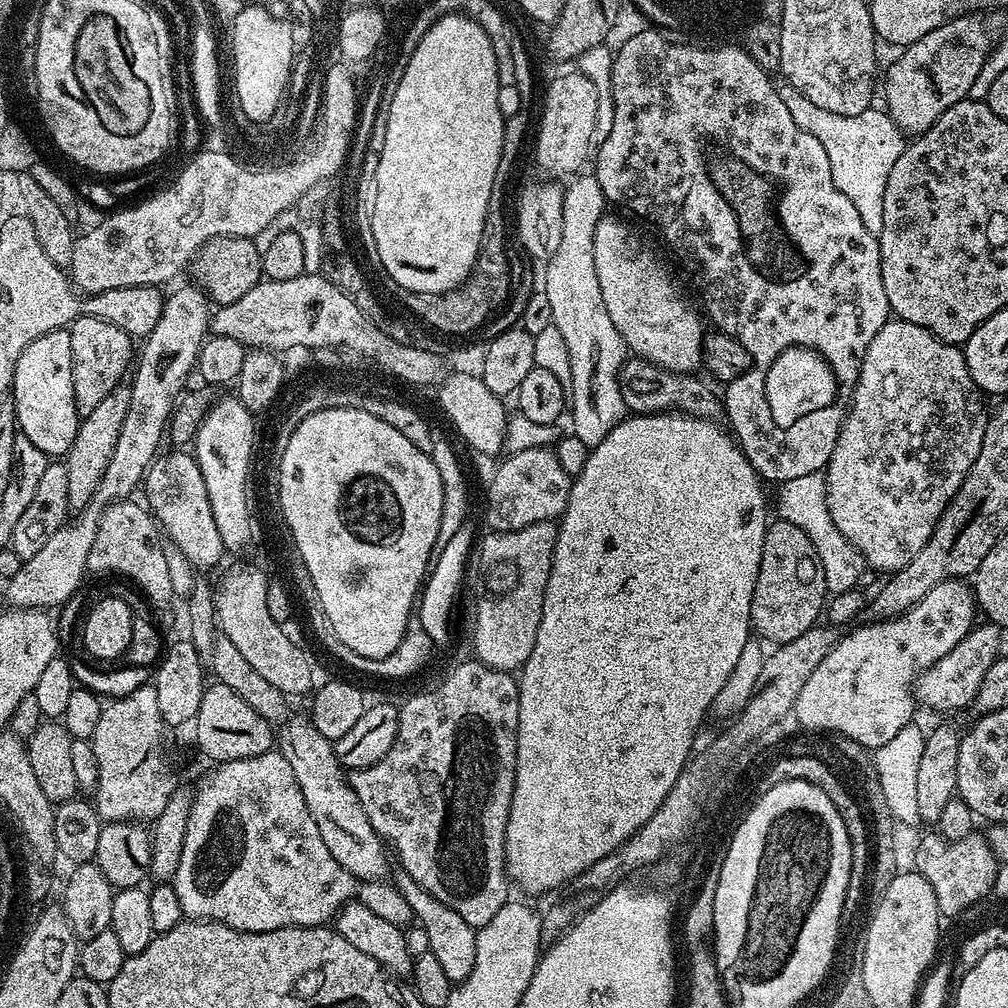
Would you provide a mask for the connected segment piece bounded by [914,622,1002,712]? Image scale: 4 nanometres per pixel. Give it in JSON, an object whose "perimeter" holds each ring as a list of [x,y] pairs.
{"perimeter":[[[980,622],[973,627],[972,631],[946,654],[946,658],[938,658],[934,666],[927,668],[921,676],[916,677],[914,696],[928,708],[936,712],[956,712],[973,703],[978,694],[978,686],[982,686],[982,678],[986,678],[986,670],[990,670],[992,663],[1001,655],[1000,636],[1001,629],[995,624]]]}

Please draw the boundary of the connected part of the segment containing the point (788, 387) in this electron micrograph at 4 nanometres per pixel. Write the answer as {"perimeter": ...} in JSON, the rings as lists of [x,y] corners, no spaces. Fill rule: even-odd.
{"perimeter":[[[792,342],[776,352],[776,356],[762,370],[760,378],[760,398],[768,408],[772,424],[776,430],[782,430],[792,436],[800,432],[800,426],[810,428],[810,420],[814,424],[812,414],[828,412],[836,408],[842,400],[842,380],[834,370],[834,362],[814,344]]]}

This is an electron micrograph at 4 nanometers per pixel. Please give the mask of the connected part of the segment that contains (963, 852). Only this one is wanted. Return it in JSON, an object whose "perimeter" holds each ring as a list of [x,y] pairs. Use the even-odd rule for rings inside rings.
{"perimeter":[[[939,834],[931,835],[919,837],[915,871],[920,872],[934,889],[941,917],[960,916],[967,908],[974,907],[987,892],[995,889],[998,861],[983,835],[973,834],[957,840],[945,840]]]}

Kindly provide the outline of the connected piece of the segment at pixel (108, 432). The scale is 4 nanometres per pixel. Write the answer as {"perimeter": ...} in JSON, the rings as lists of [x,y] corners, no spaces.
{"perimeter":[[[121,382],[90,414],[80,421],[80,429],[74,438],[74,446],[70,446],[68,455],[63,461],[68,477],[68,507],[72,510],[85,508],[94,498],[94,490],[98,490],[98,482],[102,482],[102,474],[106,474],[106,466],[110,466],[110,457],[114,455],[114,446],[118,443],[118,434],[122,431],[122,421],[126,419],[126,410],[130,410],[130,387]]]}

